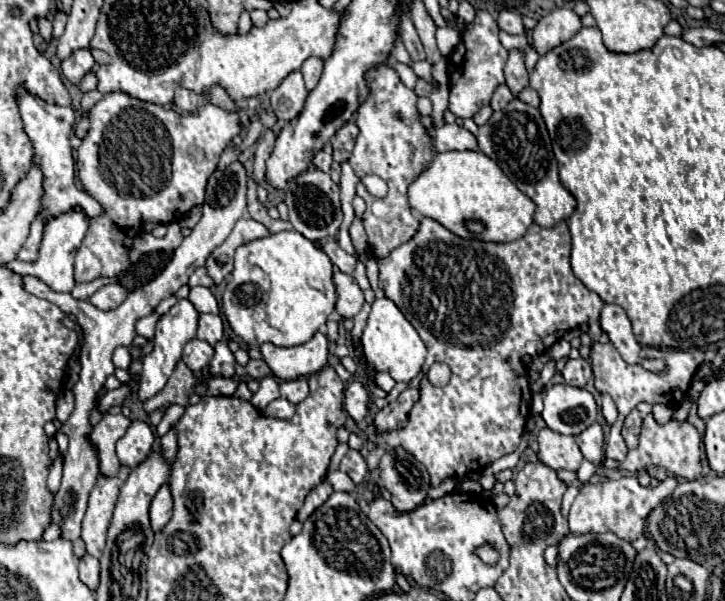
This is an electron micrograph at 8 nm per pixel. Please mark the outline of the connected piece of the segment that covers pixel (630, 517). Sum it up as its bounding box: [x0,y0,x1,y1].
[569,475,679,541]

